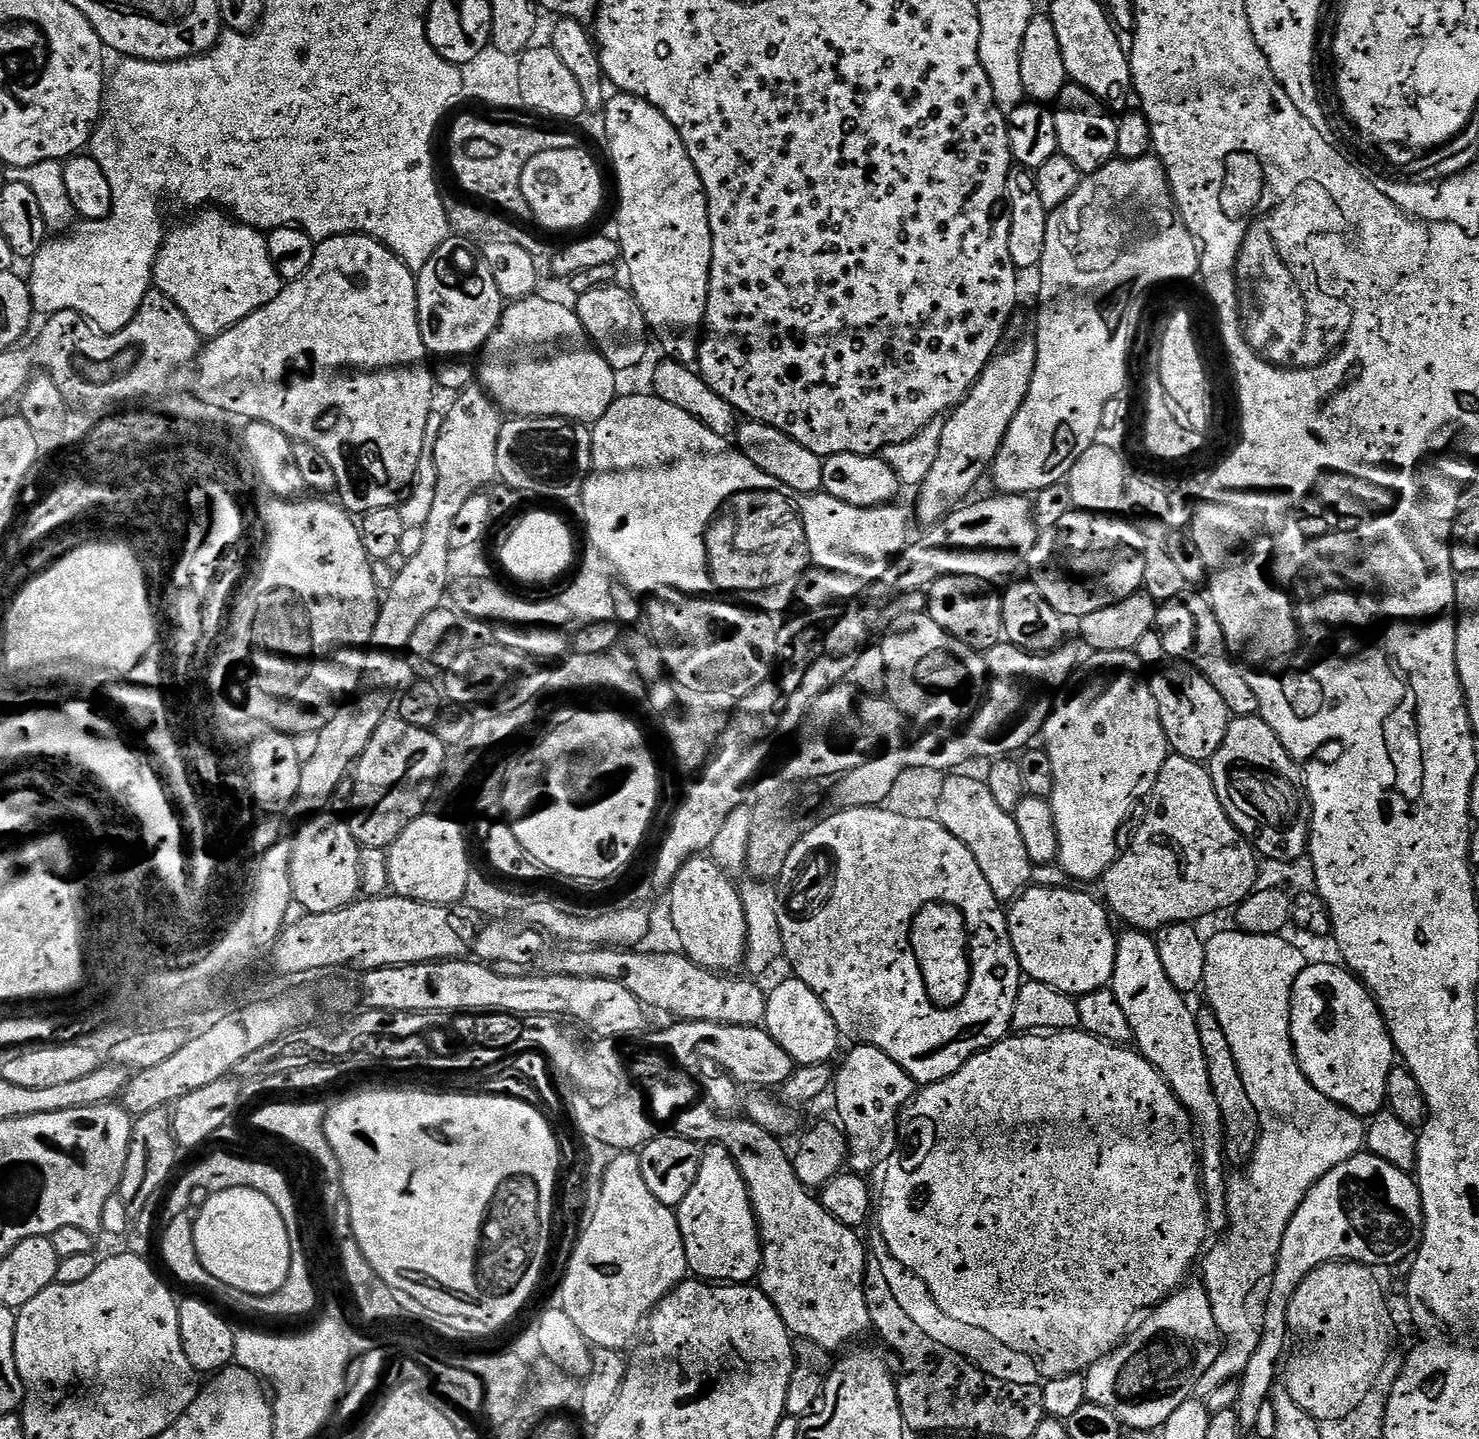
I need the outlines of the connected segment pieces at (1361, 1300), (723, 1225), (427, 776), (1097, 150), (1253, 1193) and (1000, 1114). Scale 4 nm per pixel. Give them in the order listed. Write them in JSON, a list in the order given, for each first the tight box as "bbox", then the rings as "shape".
[{"bbox":[1288,1262,1386,1422],"shape":[[[1333,1262],[1323,1264],[1321,1268],[1315,1268],[1306,1279],[1300,1283],[1294,1298],[1288,1303],[1288,1330],[1293,1337],[1300,1339],[1300,1344],[1304,1347],[1304,1365],[1296,1372],[1296,1377],[1290,1380],[1292,1397],[1306,1414],[1310,1414],[1318,1422],[1333,1422],[1338,1419],[1346,1419],[1352,1416],[1352,1411],[1356,1407],[1356,1400],[1360,1400],[1366,1391],[1366,1385],[1372,1384],[1372,1375],[1374,1370],[1380,1369],[1380,1360],[1384,1360],[1384,1351],[1386,1351],[1386,1322],[1380,1321],[1380,1317],[1386,1314],[1384,1307],[1385,1290],[1378,1290],[1372,1284],[1372,1277],[1362,1270],[1357,1270],[1354,1266],[1348,1266],[1344,1262]]]},{"bbox":[675,1143,760,1285],"shape":[[[709,1143],[700,1153],[700,1169],[690,1194],[675,1209],[688,1271],[693,1277],[717,1285],[748,1284],[760,1271],[760,1234],[748,1202],[748,1187],[732,1155],[721,1144]]]},{"bbox":[346,714,446,849],"shape":[[[396,714],[382,721],[350,776],[352,797],[348,800],[346,823],[361,849],[387,849],[415,816],[425,815],[424,807],[432,791],[437,791],[445,755],[446,747],[432,730],[410,726]]]},{"bbox":[1054,86,1117,174],"shape":[[[1068,86],[1060,93],[1058,107],[1055,109],[1054,115],[1059,155],[1070,158],[1070,162],[1074,162],[1074,166],[1084,174],[1097,172],[1116,156],[1117,121],[1111,120],[1104,113],[1105,105],[1095,96],[1089,94],[1084,88]]]},{"bbox":[1196,930,1366,1398],"shape":[[[1239,930],[1231,931],[1216,932],[1212,937],[1207,937],[1204,945],[1206,970],[1202,992],[1208,995],[1207,1007],[1211,1008],[1218,1018],[1218,1026],[1222,1026],[1222,1034],[1226,1034],[1226,1042],[1230,1044],[1242,1086],[1250,1096],[1258,1135],[1256,1148],[1247,1161],[1248,1173],[1228,1180],[1228,1227],[1223,1237],[1224,1245],[1214,1249],[1212,1253],[1209,1251],[1202,1260],[1202,1287],[1208,1293],[1212,1327],[1218,1333],[1219,1339],[1220,1336],[1224,1339],[1224,1348],[1222,1344],[1217,1351],[1214,1366],[1206,1370],[1206,1374],[1202,1374],[1202,1382],[1198,1382],[1196,1396],[1200,1398],[1214,1395],[1223,1384],[1240,1378],[1246,1370],[1254,1340],[1253,1337],[1248,1337],[1244,1307],[1247,1306],[1252,1291],[1263,1280],[1265,1283],[1276,1269],[1278,1250],[1282,1250],[1282,1238],[1286,1234],[1286,1226],[1290,1226],[1290,1218],[1294,1218],[1294,1214],[1308,1197],[1310,1189],[1323,1176],[1330,1174],[1350,1158],[1361,1155],[1366,1148],[1365,1121],[1314,1090],[1314,1086],[1298,1066],[1298,1058],[1292,1045],[1290,1014],[1292,987],[1298,974],[1302,974],[1306,966],[1303,950],[1284,940],[1283,935],[1251,936]]]},{"bbox":[874,1030,1210,1380],"shape":[[[1083,1030],[1047,1034],[1009,1034],[992,1047],[986,1048],[982,1052],[976,1052],[950,1078],[940,1080],[936,1084],[923,1085],[900,1109],[898,1150],[892,1153],[884,1170],[882,1178],[889,1185],[890,1190],[886,1190],[884,1205],[875,1213],[874,1219],[881,1223],[882,1237],[886,1240],[890,1254],[894,1258],[898,1258],[903,1266],[911,1266],[916,1269],[918,1278],[926,1282],[933,1294],[933,1300],[941,1307],[942,1314],[952,1312],[952,1316],[956,1316],[956,1320],[968,1320],[968,1324],[980,1324],[980,1328],[988,1328],[988,1332],[992,1332],[992,1336],[1000,1336],[1000,1340],[1008,1340],[1008,1344],[1016,1344],[1016,1348],[1028,1348],[1028,1352],[1036,1352],[1036,1356],[1040,1356],[1040,1360],[1044,1360],[1044,1378],[1048,1380],[1057,1380],[1060,1376],[1087,1373],[1093,1364],[1097,1364],[1103,1356],[1108,1355],[1129,1335],[1128,1323],[1131,1322],[1135,1312],[1143,1313],[1145,1310],[1151,1310],[1156,1305],[1164,1303],[1173,1292],[1179,1292],[1181,1288],[1185,1287],[1186,1281],[1189,1279],[1189,1277],[1187,1278],[1188,1268],[1194,1267],[1195,1264],[1197,1267],[1198,1261],[1205,1251],[1204,1239],[1210,1236],[1206,1192],[1202,1187],[1202,1164],[1198,1159],[1198,1136],[1187,1110],[1180,1105],[1178,1098],[1164,1081],[1164,1075],[1146,1057],[1141,1056],[1139,1051],[1122,1044],[1112,1044],[1101,1036],[1091,1036],[1089,1032]]]}]

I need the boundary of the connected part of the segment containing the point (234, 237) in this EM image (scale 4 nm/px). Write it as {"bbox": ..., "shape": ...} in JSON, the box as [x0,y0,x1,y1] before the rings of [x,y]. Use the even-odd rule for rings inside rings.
{"bbox":[152,210,285,338],"shape":[[[204,210],[193,216],[196,217],[189,228],[180,228],[165,239],[152,271],[152,283],[182,312],[201,338],[211,338],[221,336],[227,328],[232,328],[262,306],[274,302],[274,298],[278,298],[284,289],[285,281],[281,280],[274,262],[270,262],[268,238],[261,229],[241,224],[220,210]]]}

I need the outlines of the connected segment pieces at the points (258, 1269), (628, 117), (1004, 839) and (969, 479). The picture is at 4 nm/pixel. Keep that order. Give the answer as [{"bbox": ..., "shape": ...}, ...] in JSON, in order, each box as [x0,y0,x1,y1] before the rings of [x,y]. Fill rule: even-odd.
[{"bbox":[192,1188,294,1296],"shape":[[[222,1188],[211,1193],[212,1196],[200,1208],[200,1213],[194,1216],[192,1229],[196,1243],[196,1259],[202,1262],[204,1269],[218,1282],[233,1292],[244,1292],[247,1296],[269,1296],[286,1282],[290,1274],[290,1262],[294,1245],[293,1233],[282,1222],[282,1214],[278,1214],[278,1206],[253,1188]]]},{"bbox":[602,94,712,362],"shape":[[[627,94],[612,95],[607,97],[602,113],[604,136],[608,139],[608,152],[612,155],[612,168],[616,171],[616,192],[620,195],[614,236],[620,246],[622,265],[628,271],[626,284],[638,302],[649,329],[660,335],[668,354],[677,361],[688,362],[698,352],[697,341],[692,341],[688,335],[703,325],[708,305],[708,274],[712,261],[708,199],[698,170],[676,127],[645,100]]]},{"bbox":[936,774,1034,902],"shape":[[[952,774],[945,779],[942,794],[938,798],[938,814],[936,819],[942,827],[954,834],[966,850],[974,856],[978,870],[990,884],[997,900],[1011,902],[1029,887],[1034,865],[1028,859],[1026,848],[1022,846],[1022,836],[1018,834],[1018,826],[1013,813],[1002,810],[990,794],[987,783],[983,779],[975,780],[972,776]]]},{"bbox":[916,338,1035,526],"shape":[[[1028,338],[1013,348],[1006,348],[993,356],[968,391],[968,397],[947,413],[946,419],[939,425],[940,440],[936,443],[936,457],[918,489],[920,501],[916,504],[916,512],[924,526],[943,520],[965,499],[963,496],[975,486],[976,479],[983,472],[985,475],[986,465],[995,460],[996,451],[1006,438],[1006,430],[1010,422],[1014,422],[1014,414],[1018,414],[1026,398],[1034,376],[1035,339]]]}]

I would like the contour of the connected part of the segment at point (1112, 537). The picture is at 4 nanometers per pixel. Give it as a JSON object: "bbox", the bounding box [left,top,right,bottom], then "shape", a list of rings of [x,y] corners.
{"bbox":[1026,510,1146,618],"shape":[[[1073,510],[1054,522],[1050,530],[1040,532],[1034,546],[1028,551],[1026,568],[1032,571],[1031,583],[1038,586],[1042,598],[1058,614],[1065,618],[1079,618],[1086,614],[1094,614],[1094,610],[1106,610],[1106,606],[1114,606],[1126,598],[1137,595],[1143,589],[1142,570],[1144,569],[1144,554],[1146,541],[1136,528],[1135,523],[1112,514],[1097,514]]]}

